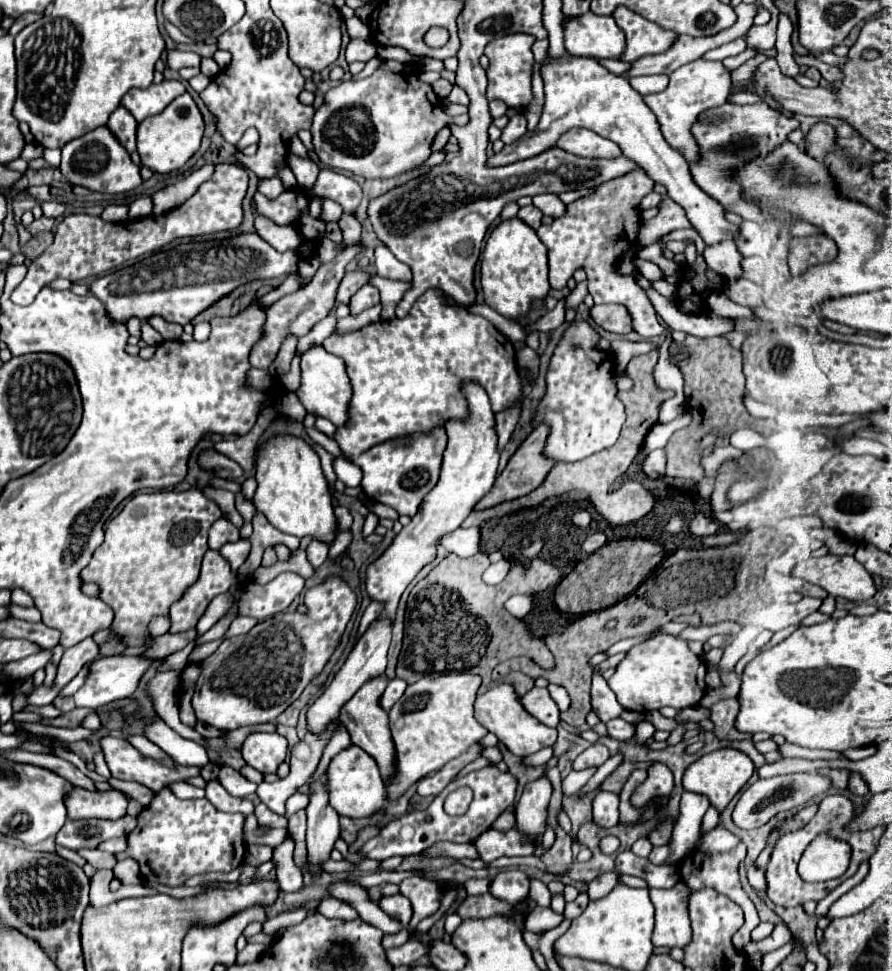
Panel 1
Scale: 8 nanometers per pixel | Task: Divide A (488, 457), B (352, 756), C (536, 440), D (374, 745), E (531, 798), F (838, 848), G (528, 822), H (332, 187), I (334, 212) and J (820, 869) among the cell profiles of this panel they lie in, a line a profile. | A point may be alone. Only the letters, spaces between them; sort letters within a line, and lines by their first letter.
A
B
C
D
E G
F J
H
I

